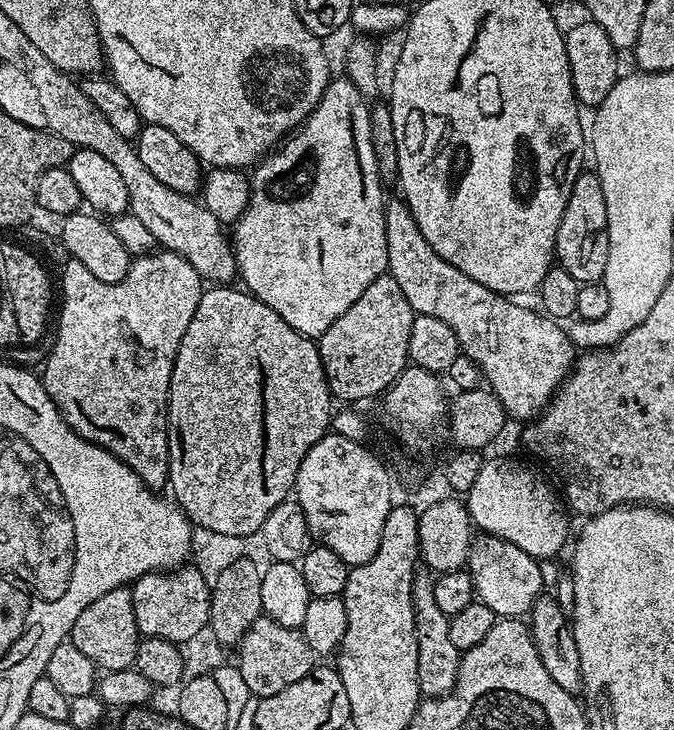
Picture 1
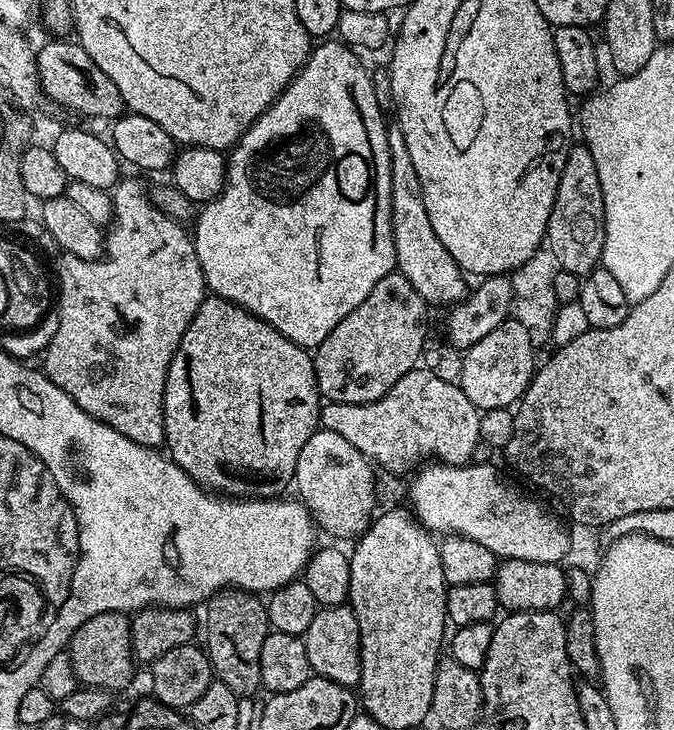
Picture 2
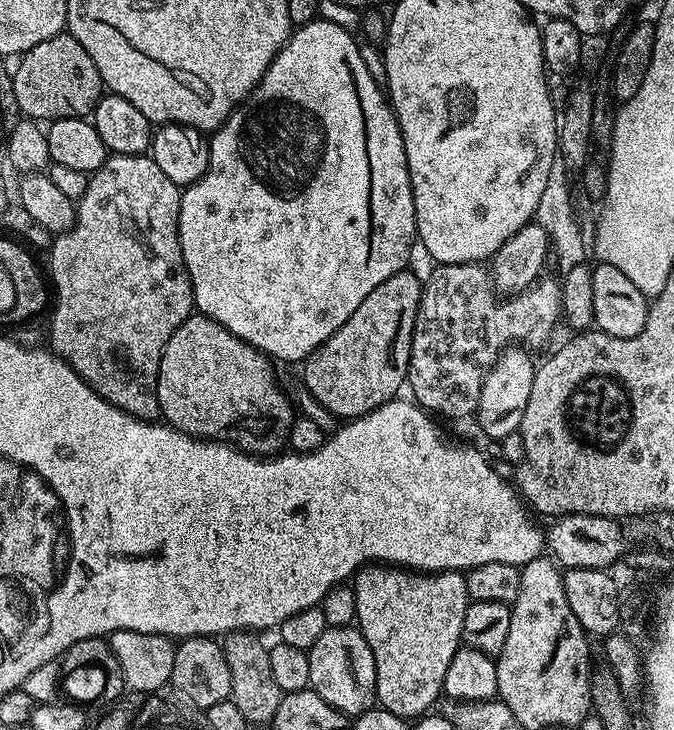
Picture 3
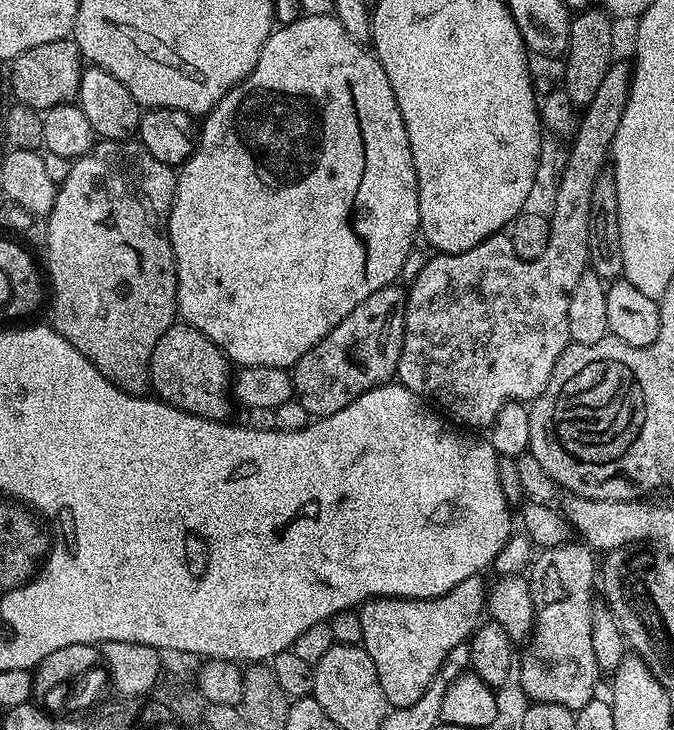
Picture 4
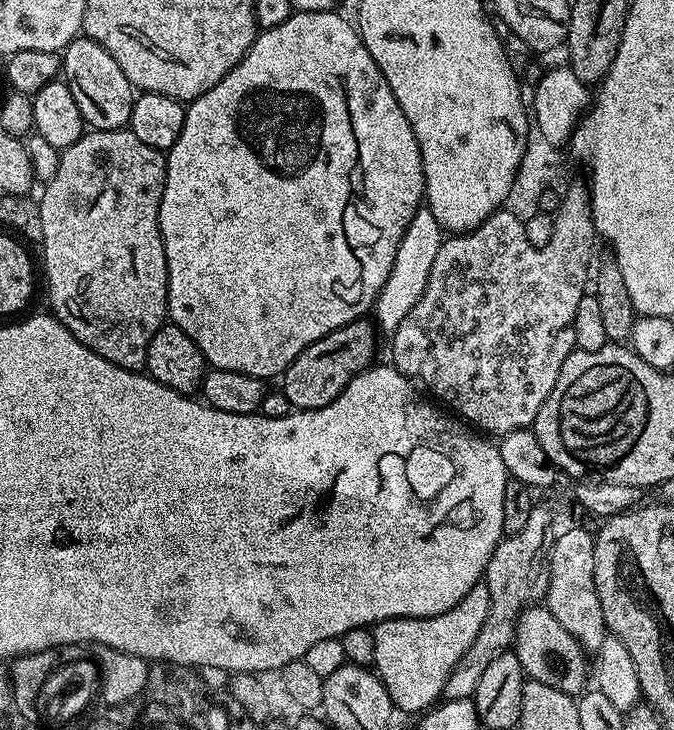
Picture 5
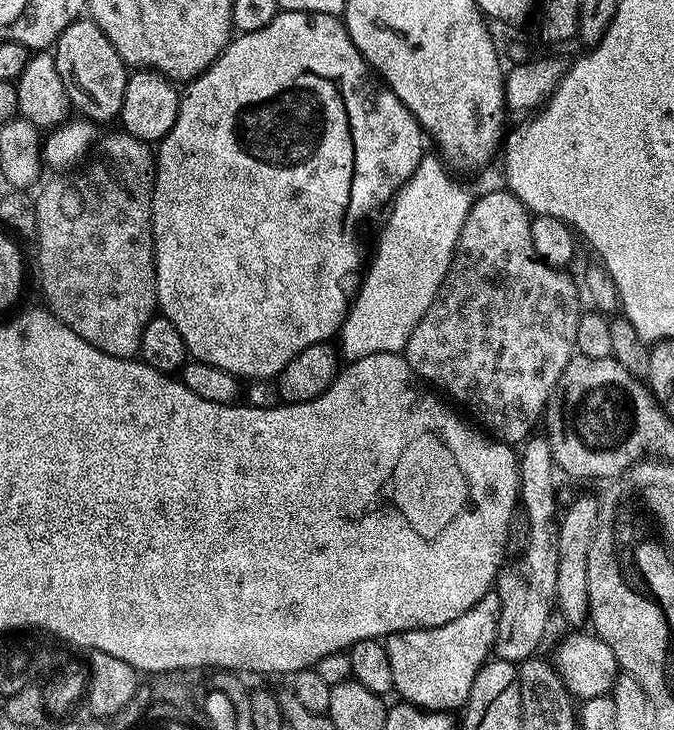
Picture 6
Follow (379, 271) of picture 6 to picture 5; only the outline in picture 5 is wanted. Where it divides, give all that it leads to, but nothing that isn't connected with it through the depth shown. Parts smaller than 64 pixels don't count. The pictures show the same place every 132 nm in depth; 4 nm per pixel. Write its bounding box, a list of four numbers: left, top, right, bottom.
[374,210,442,330]

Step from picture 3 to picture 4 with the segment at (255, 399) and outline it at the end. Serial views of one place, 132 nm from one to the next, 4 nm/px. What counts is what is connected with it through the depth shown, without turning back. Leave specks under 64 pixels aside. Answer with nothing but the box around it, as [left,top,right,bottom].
[148,322,234,421]

